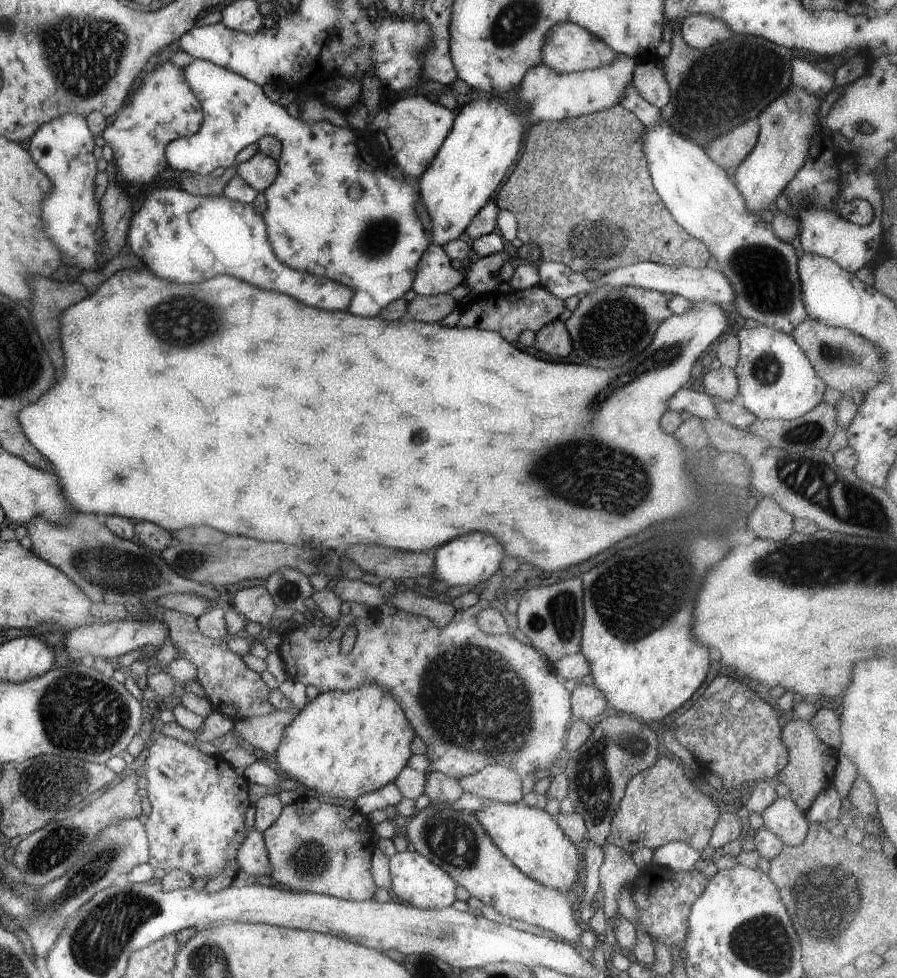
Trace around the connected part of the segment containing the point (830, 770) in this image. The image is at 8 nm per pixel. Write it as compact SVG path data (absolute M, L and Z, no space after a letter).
M792 719L781 732L781 739L787 748L786 766L777 774L774 782L788 786L790 797L800 811L807 812L817 799L833 782L836 765L839 762L838 750L829 747L819 739L810 721Z

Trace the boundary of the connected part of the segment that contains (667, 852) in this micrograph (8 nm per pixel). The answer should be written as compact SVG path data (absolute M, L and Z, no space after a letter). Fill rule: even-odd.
M670 841L654 850L652 864L662 865L671 869L692 869L700 858L701 852L690 846L686 841Z

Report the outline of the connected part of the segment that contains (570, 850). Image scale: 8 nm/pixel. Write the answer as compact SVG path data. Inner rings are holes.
M487 800L486 806L483 809L472 812L472 814L486 829L494 844L508 857L508 860L532 880L548 888L559 890L561 893L566 893L567 895L569 895L568 891L575 882L578 881L579 884L582 884L578 872L578 868L580 868L578 864L580 864L581 859L577 845L563 833L557 820L545 810L537 807L529 807L522 802L499 803Z

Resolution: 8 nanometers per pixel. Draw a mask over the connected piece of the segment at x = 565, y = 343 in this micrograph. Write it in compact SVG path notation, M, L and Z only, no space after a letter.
M560 319L544 325L536 332L535 346L552 358L566 358L573 352L567 326Z

